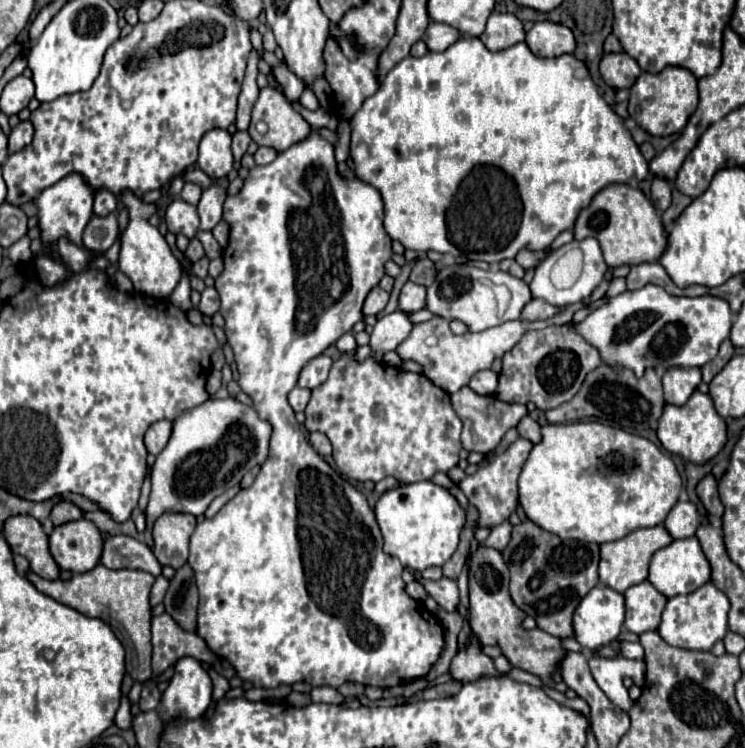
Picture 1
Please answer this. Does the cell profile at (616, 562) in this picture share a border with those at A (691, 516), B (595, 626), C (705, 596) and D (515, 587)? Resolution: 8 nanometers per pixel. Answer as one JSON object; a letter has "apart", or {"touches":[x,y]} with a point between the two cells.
{"A":{"touches":[668,532]},"B":{"touches":[611,588]},"C":"apart","D":{"touches":[598,564]}}

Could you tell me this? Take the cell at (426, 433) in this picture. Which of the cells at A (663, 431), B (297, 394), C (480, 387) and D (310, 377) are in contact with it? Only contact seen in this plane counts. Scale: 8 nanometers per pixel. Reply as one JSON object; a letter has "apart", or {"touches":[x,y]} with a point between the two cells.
{"A":"apart","B":{"touches":[308,400]},"C":"apart","D":{"touches":[327,375]}}

